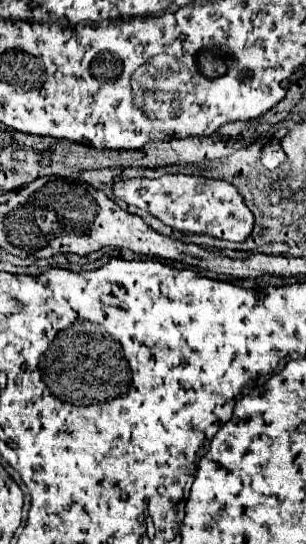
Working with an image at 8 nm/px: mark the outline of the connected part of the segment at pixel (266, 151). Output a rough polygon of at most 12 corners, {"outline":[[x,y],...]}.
{"outline":[[276,140],[260,150],[260,160],[268,170],[284,162],[284,152]]}

